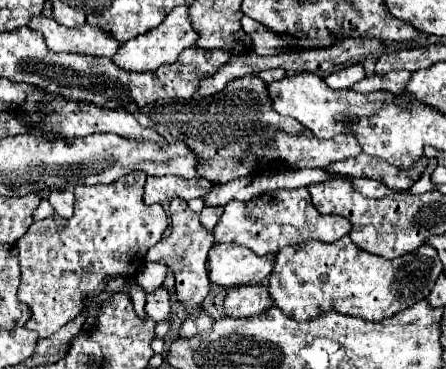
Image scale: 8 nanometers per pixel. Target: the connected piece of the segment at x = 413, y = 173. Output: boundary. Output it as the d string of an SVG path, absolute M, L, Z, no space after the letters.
M360 152L354 158L346 158L342 162L330 164L326 172L334 178L368 178L384 184L390 190L408 190L420 180L424 170L428 168L428 162L430 160L422 156L412 168L400 170L388 164L386 160L378 160L376 156L368 156Z

